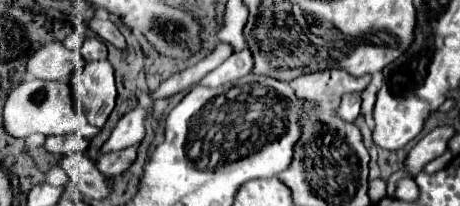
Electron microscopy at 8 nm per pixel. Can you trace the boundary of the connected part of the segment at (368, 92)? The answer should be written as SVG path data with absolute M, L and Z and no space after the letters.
M368 85L364 91L362 91L362 115L366 119L372 117L372 107L374 107L374 101L376 101L376 85Z

